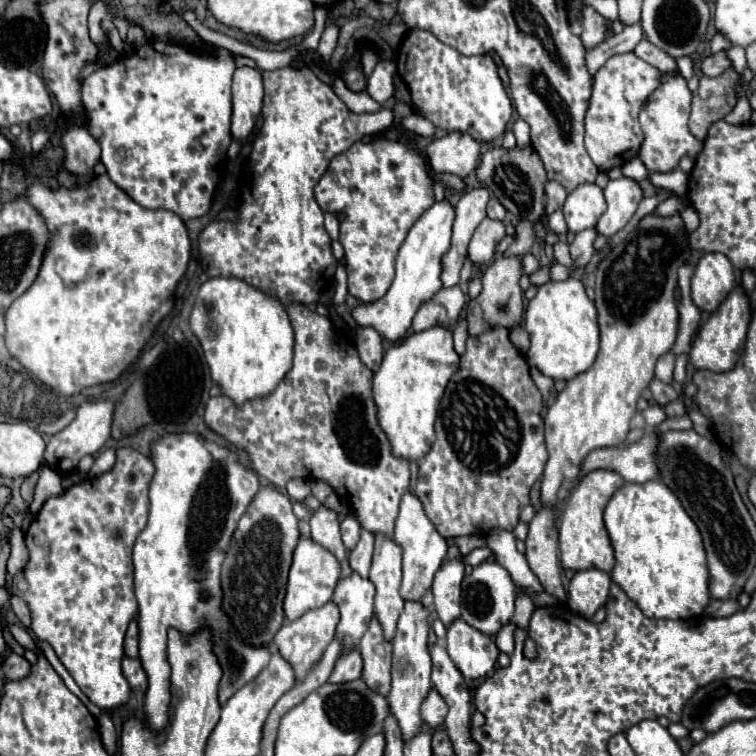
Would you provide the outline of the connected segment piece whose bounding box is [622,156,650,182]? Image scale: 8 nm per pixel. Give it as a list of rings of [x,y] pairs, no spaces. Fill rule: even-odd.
[[[636,156],[636,158],[632,158],[628,164],[624,164],[622,166],[622,172],[624,172],[624,176],[628,176],[628,178],[632,178],[632,180],[644,180],[650,172],[648,172],[648,168],[644,168],[644,162],[640,160],[640,156]]]

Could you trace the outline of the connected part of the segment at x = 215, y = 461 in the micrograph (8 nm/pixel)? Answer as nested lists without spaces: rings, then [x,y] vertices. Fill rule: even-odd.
[[[192,432],[192,434],[164,434],[152,442],[152,462],[156,474],[150,484],[150,518],[146,528],[138,534],[134,544],[134,590],[138,598],[138,628],[140,628],[140,660],[148,674],[148,692],[144,702],[144,718],[152,730],[160,730],[168,724],[168,704],[170,704],[170,664],[166,660],[166,630],[176,628],[186,634],[196,632],[202,626],[210,626],[214,640],[214,654],[218,656],[224,676],[220,680],[218,700],[226,704],[244,684],[254,680],[270,660],[270,648],[250,648],[240,642],[228,616],[220,610],[222,588],[220,588],[220,566],[228,550],[228,542],[240,516],[250,504],[252,496],[258,492],[258,476],[240,464],[238,456]]]

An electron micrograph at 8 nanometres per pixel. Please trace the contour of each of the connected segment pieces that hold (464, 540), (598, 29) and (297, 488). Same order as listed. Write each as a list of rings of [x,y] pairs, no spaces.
[[[458,536],[458,538],[454,538],[454,542],[456,542],[456,546],[460,548],[460,554],[462,554],[462,556],[466,556],[466,554],[470,554],[474,548],[486,544],[484,538],[478,538],[478,536]]]
[[[586,8],[584,10],[584,22],[582,22],[582,28],[584,28],[584,32],[582,32],[582,44],[586,46],[586,48],[594,48],[596,44],[600,44],[604,38],[606,38],[606,24],[608,24],[610,20],[606,20],[606,18],[602,18],[600,14],[596,14],[592,8]]]
[[[292,478],[292,480],[286,484],[286,490],[288,490],[288,496],[290,496],[292,500],[302,502],[302,500],[310,494],[310,480]]]

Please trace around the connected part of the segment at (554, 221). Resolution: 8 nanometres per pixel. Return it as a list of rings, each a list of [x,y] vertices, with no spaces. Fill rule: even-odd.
[[[556,210],[556,212],[548,218],[548,226],[550,226],[550,230],[552,230],[554,234],[558,234],[558,236],[568,232],[568,228],[566,228],[566,220],[564,220],[562,210]]]

